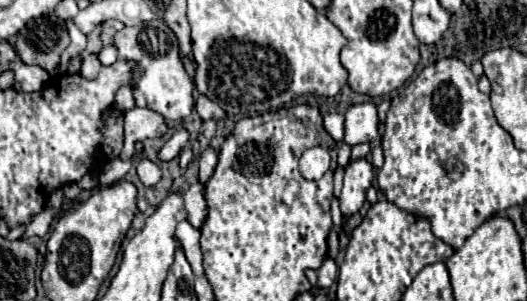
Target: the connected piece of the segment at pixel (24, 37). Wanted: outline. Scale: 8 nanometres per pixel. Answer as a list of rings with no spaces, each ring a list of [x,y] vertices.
[[[44,16],[32,20],[16,38],[16,50],[24,64],[44,68],[50,76],[62,74],[60,56],[68,48],[70,38],[64,20],[56,16]]]

